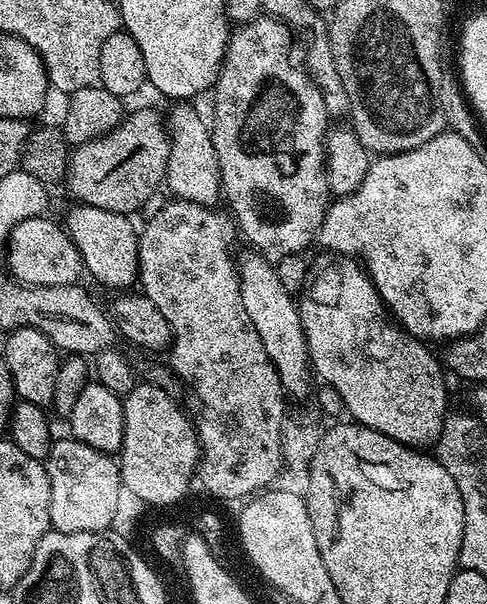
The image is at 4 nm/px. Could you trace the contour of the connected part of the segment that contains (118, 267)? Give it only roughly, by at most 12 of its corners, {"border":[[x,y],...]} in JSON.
{"border":[[71,205],[65,230],[88,276],[131,289],[137,227],[126,214]]}

